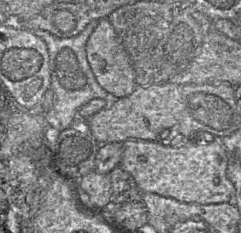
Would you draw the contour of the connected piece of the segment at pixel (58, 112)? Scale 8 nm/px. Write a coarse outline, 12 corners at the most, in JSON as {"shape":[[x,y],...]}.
{"shape":[[99,24],[59,38],[29,30],[48,47],[56,132],[78,120],[92,99],[111,95],[97,82],[86,44]]}

